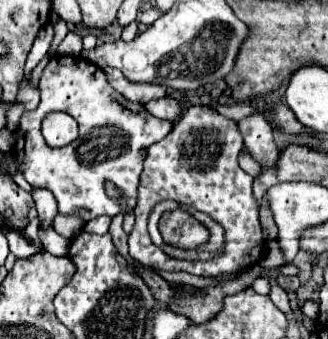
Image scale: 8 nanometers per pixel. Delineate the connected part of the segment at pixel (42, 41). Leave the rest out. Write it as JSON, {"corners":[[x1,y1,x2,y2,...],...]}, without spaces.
{"corners":[[46,24,44,30,42,30,42,34,38,34,38,38,36,38,36,42,34,42,34,46,32,46,30,54,28,54,28,60,26,60,26,78,32,72,32,68,46,56,52,38,54,38,54,26]]}

